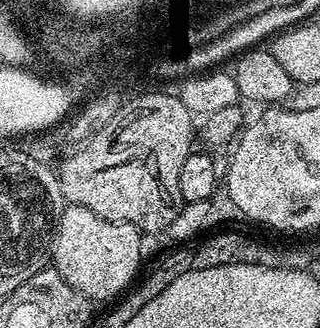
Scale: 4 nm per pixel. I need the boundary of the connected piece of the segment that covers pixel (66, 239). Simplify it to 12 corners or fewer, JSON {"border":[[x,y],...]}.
{"border":[[64,206],[54,270],[88,301],[140,274],[131,223]]}

